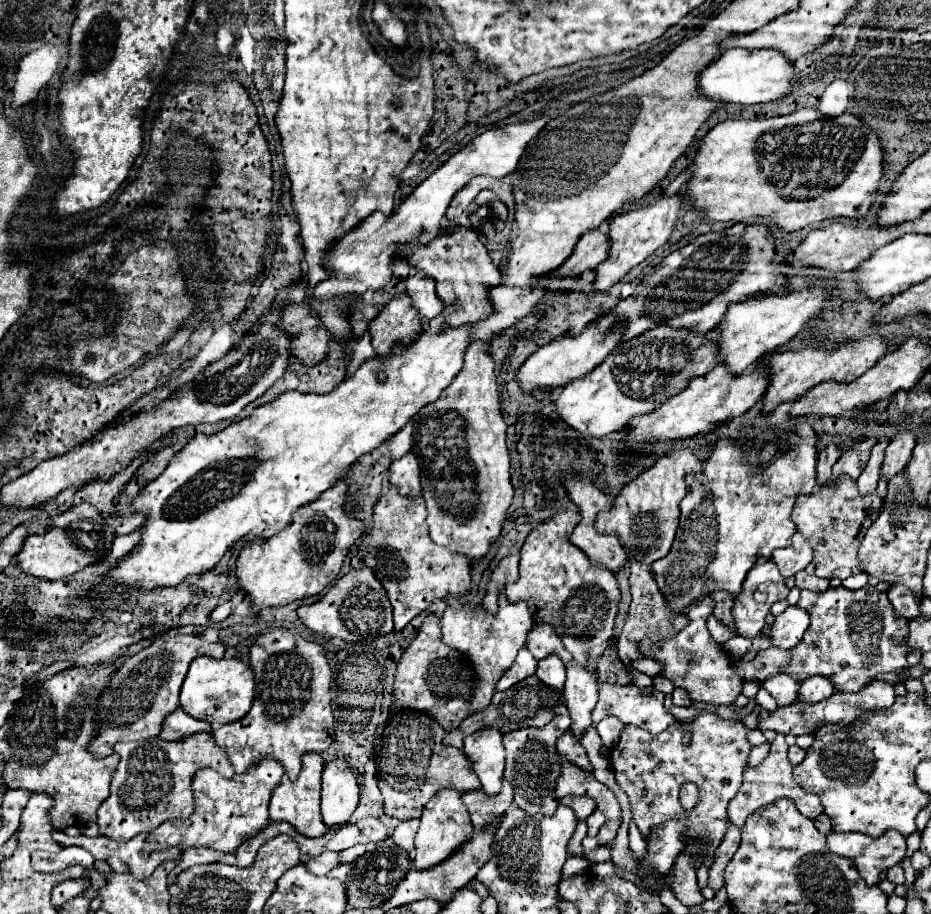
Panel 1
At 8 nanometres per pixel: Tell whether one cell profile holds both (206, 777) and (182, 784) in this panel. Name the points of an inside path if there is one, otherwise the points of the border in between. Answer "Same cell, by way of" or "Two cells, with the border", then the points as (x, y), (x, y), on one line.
Two cells, with the border (195, 801), (192, 779), (193, 774), (196, 774), (198, 769), (202, 769), (205, 766), (213, 767), (226, 777)

